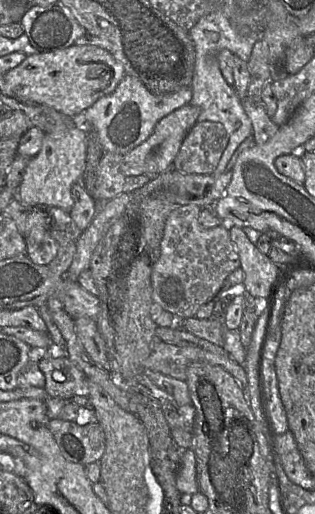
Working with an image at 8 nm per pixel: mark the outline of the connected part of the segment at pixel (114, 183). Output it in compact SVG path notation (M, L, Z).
M105 152L99 162L92 197L98 203L104 203L119 194L132 192L147 184L152 178L149 175L125 176L120 171L124 155Z

